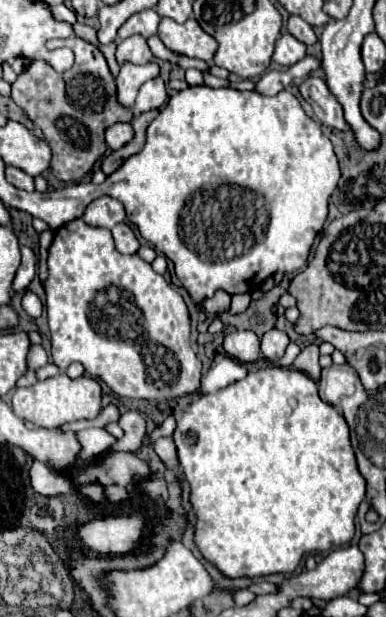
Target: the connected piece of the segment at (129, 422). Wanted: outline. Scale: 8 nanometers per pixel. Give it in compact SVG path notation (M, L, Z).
M126 411L120 417L120 427L124 429L124 437L112 445L112 451L138 451L142 447L142 439L146 435L146 421L138 411Z

